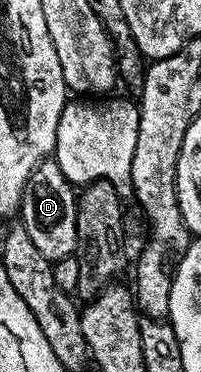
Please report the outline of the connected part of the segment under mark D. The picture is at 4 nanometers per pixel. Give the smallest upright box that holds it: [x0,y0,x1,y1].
[20,159,78,263]

